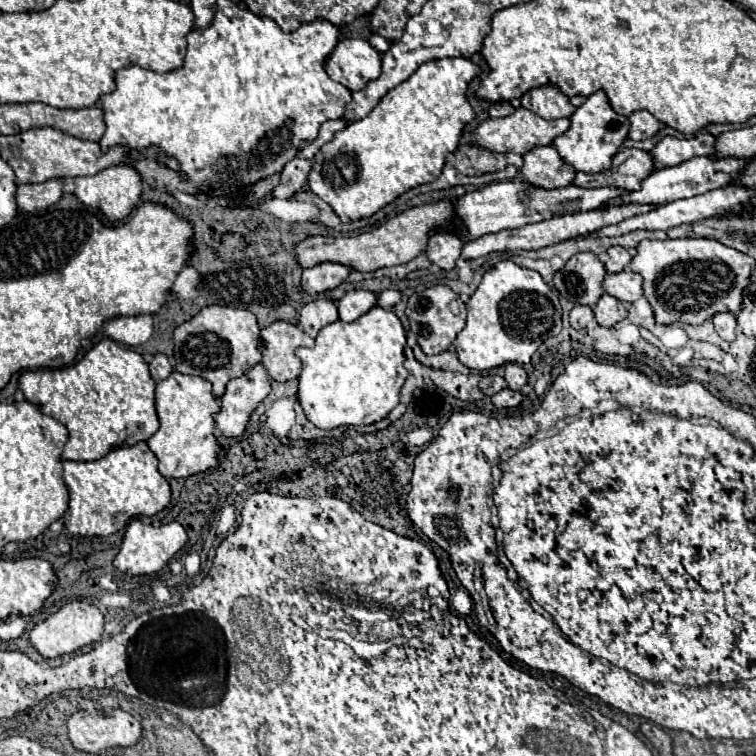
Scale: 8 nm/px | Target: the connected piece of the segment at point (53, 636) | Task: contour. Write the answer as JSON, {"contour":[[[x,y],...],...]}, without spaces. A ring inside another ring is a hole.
{"contour":[[[74,600],[74,602],[64,604],[56,614],[46,618],[44,622],[36,624],[30,632],[30,642],[34,644],[34,648],[44,658],[56,658],[56,656],[62,656],[62,654],[76,652],[86,644],[102,640],[102,634],[104,634],[104,616],[102,616],[102,612],[94,604]]]}

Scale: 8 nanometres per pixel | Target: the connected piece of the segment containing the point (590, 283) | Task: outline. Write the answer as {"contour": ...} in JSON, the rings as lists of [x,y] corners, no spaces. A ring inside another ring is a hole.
{"contour":[[[578,252],[560,272],[556,272],[554,286],[572,304],[592,306],[604,294],[604,276],[606,268],[594,252]]]}

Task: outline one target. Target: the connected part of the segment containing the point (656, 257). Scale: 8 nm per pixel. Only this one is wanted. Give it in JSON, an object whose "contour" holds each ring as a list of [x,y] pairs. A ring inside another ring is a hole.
{"contour":[[[708,238],[642,240],[630,262],[630,270],[644,278],[644,296],[652,304],[658,324],[702,324],[716,312],[736,314],[752,268],[750,256]]]}

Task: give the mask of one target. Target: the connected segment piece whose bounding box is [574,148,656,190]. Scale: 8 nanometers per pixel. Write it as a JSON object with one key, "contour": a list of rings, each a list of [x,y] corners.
{"contour":[[[622,148],[612,158],[612,168],[598,174],[576,174],[574,184],[582,188],[600,188],[600,186],[616,186],[624,190],[638,190],[642,186],[642,178],[648,178],[656,170],[654,158],[650,152],[636,148]]]}

